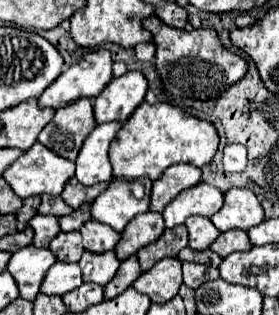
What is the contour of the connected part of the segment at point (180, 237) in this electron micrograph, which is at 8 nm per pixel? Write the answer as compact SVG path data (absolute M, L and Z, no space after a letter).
M178 226L178 228L170 228L164 230L164 234L150 244L150 248L142 248L142 252L138 252L138 262L142 272L150 270L154 262L168 258L168 256L178 256L178 252L182 248L188 246L188 230L186 226Z

